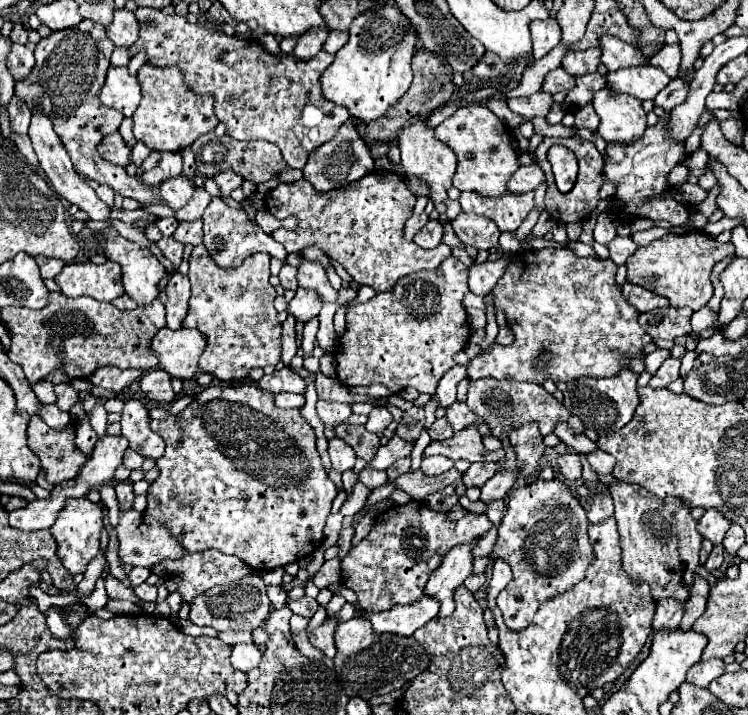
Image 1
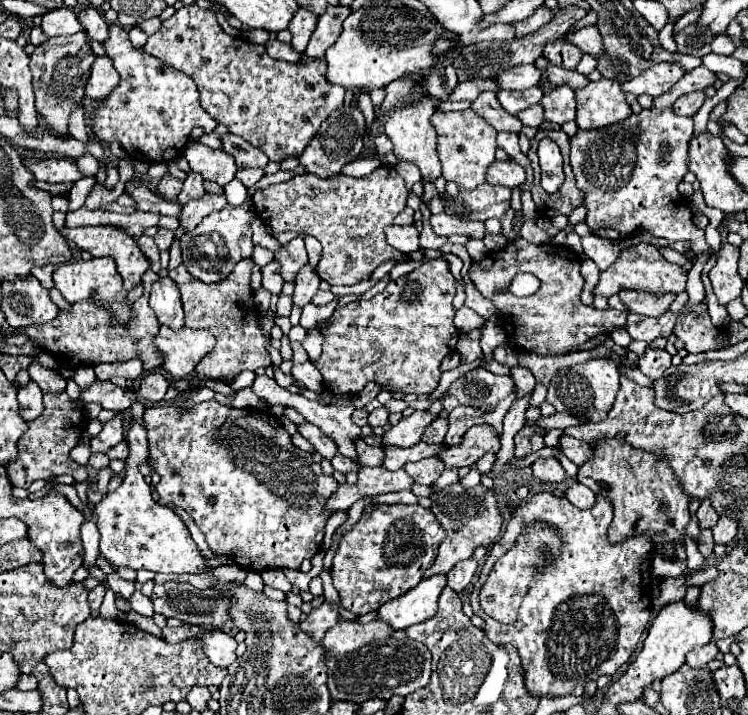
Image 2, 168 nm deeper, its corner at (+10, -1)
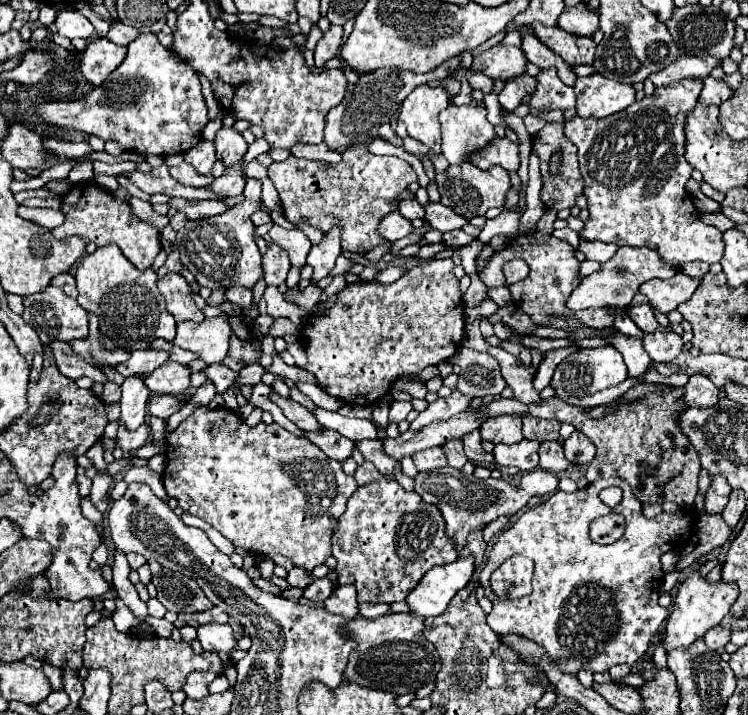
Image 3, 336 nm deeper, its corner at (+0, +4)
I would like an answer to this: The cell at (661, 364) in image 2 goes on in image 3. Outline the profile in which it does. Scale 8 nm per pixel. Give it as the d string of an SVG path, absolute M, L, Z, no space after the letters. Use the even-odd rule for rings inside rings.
M658 327L656 333L646 333L642 343L654 363L674 361L682 351L682 337L666 327Z

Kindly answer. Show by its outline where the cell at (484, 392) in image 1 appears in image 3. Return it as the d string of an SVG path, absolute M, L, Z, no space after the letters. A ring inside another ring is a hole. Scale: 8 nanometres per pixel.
M460 347L452 363L462 367L458 375L456 389L468 397L484 397L484 395L500 395L506 389L506 381L500 373L500 365L488 353L478 353L472 349Z

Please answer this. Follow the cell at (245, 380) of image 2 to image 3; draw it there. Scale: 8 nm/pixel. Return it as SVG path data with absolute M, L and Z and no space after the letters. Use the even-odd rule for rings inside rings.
M262 382L254 385L249 401L246 403L246 405L244 405L244 407L239 408L238 410L240 417L245 420L255 407L259 407L263 411L270 412L274 422L284 427L287 431L290 431L296 436L304 437L305 432L288 420L282 413L281 409L271 401L269 398L270 390L270 386Z

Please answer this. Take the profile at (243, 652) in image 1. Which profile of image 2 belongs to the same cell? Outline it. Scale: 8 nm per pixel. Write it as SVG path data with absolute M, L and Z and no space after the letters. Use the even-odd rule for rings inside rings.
M222 630L198 634L196 638L202 642L202 650L206 650L206 656L214 666L228 668L236 660L236 640Z

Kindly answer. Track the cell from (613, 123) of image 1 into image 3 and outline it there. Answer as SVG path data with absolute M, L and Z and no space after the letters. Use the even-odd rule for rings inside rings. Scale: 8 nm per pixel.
M600 73L576 79L576 111L580 117L608 117L636 101L636 91L628 83L606 79Z

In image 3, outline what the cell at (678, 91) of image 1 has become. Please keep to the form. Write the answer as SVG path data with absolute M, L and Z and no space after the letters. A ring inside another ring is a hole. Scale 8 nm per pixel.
M712 77L704 79L704 89L698 97L698 103L704 105L722 105L726 99L732 97L732 89L724 81L716 81Z

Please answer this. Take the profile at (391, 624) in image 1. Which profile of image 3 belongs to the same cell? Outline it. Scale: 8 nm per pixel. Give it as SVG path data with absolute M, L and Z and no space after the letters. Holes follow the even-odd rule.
M474 557L430 569L422 581L408 593L406 603L412 617L438 617L446 611L458 589L466 587L474 573Z

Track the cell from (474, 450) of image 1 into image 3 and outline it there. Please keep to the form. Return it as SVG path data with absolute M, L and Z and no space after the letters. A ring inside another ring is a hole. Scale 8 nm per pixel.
M498 415L490 417L480 425L482 441L490 443L518 443L524 439L522 435L522 419L518 415Z

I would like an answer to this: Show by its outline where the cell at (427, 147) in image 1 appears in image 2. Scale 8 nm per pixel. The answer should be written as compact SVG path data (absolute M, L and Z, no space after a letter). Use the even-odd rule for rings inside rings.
M424 96L422 100L414 102L414 104L404 104L400 108L396 108L386 124L384 124L384 132L386 136L394 142L394 154L398 156L398 160L408 160L414 162L420 168L420 174L424 180L434 182L440 176L440 160L438 160L438 150L436 150L436 130L430 124L430 118L436 110L436 104L432 98Z

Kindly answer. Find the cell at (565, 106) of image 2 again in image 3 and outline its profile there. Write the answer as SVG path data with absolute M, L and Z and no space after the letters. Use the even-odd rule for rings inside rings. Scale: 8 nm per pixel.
M554 67L542 69L536 81L538 81L538 87L530 99L530 107L538 109L538 111L550 111L550 109L566 111L566 109L576 107L574 89L560 81Z

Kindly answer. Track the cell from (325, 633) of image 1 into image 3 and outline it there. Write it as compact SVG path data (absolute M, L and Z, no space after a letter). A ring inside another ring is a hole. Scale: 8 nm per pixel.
M338 585L332 595L324 601L324 607L328 613L342 615L344 619L354 619L358 615L356 589L352 585Z

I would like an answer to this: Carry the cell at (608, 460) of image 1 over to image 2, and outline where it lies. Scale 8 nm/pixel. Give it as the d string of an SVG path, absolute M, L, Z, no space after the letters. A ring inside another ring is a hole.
M562 436L560 438L560 450L566 454L566 458L570 458L576 466L582 466L588 458L590 458L590 454L592 454L592 448L590 448L590 444L586 444L586 442L582 442L582 440L576 440L576 438L572 438L572 436Z

